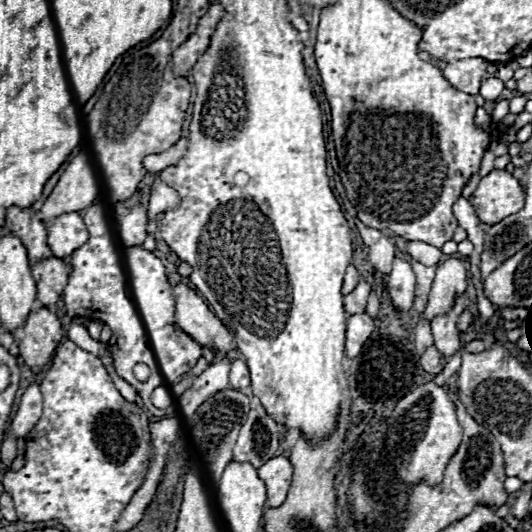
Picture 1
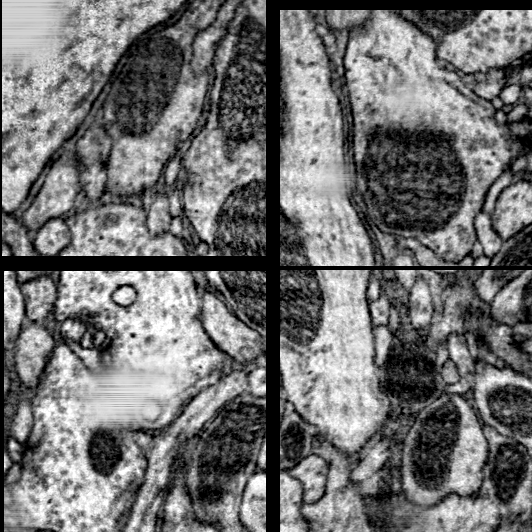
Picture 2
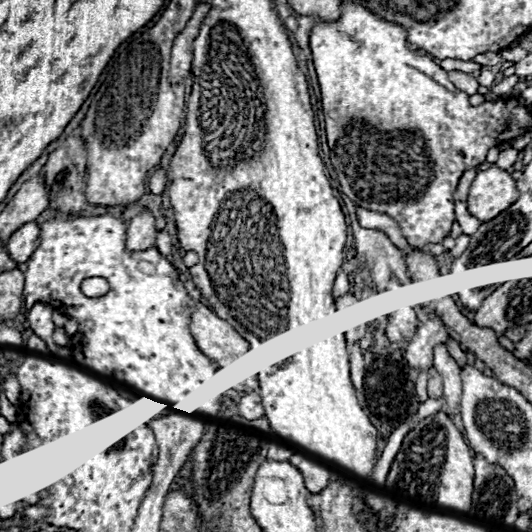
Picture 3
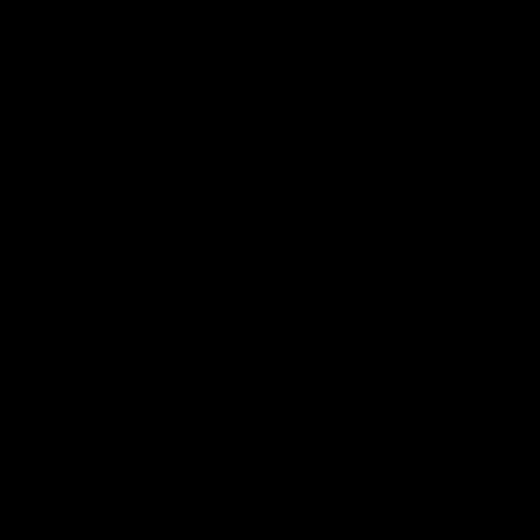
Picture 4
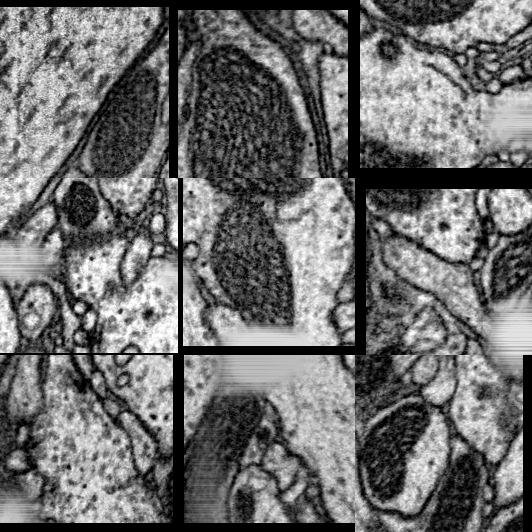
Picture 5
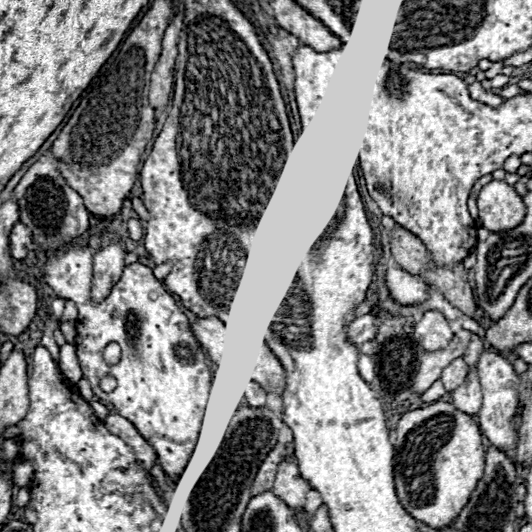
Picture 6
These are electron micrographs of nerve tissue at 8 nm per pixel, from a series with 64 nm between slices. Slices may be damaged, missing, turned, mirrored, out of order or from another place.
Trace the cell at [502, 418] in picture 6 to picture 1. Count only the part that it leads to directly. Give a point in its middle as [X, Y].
[498, 392]

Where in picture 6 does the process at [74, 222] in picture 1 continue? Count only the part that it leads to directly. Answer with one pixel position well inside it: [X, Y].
[21, 242]

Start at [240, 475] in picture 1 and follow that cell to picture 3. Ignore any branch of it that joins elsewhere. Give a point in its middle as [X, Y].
[279, 507]

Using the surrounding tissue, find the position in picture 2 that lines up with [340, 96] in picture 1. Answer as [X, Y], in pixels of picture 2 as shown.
[365, 106]

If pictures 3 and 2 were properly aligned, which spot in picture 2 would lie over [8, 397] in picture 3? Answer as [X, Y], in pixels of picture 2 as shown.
[18, 437]

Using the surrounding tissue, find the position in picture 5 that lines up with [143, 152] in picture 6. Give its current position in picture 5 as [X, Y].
[154, 167]

